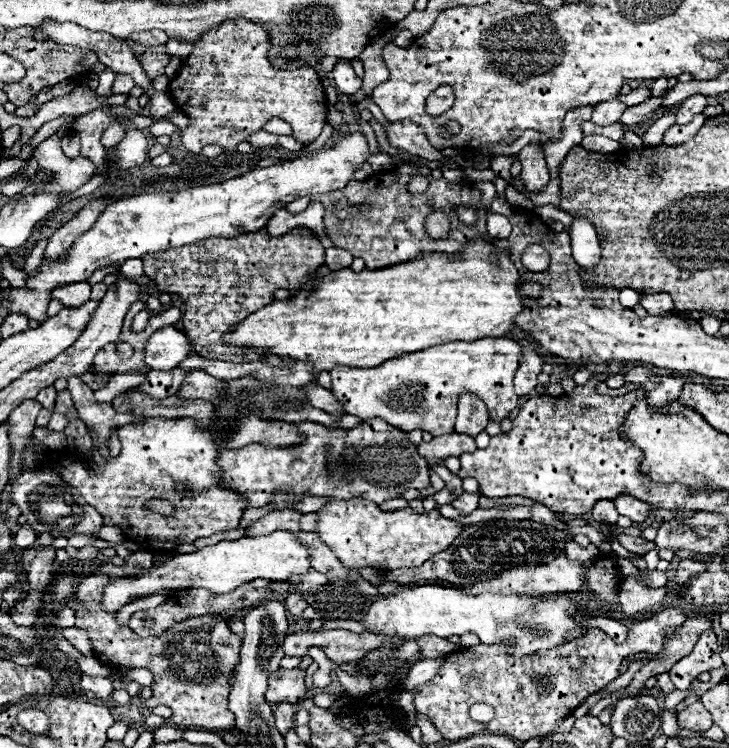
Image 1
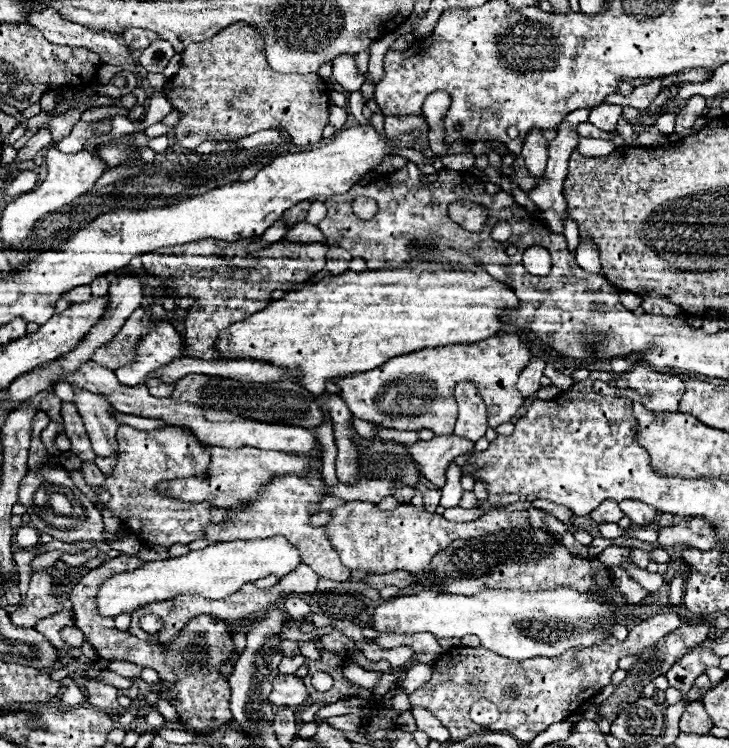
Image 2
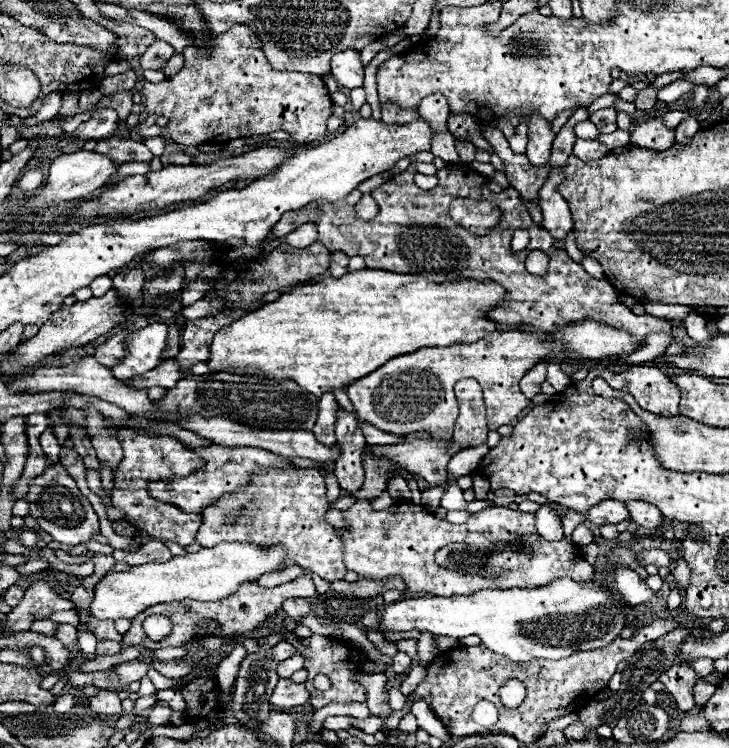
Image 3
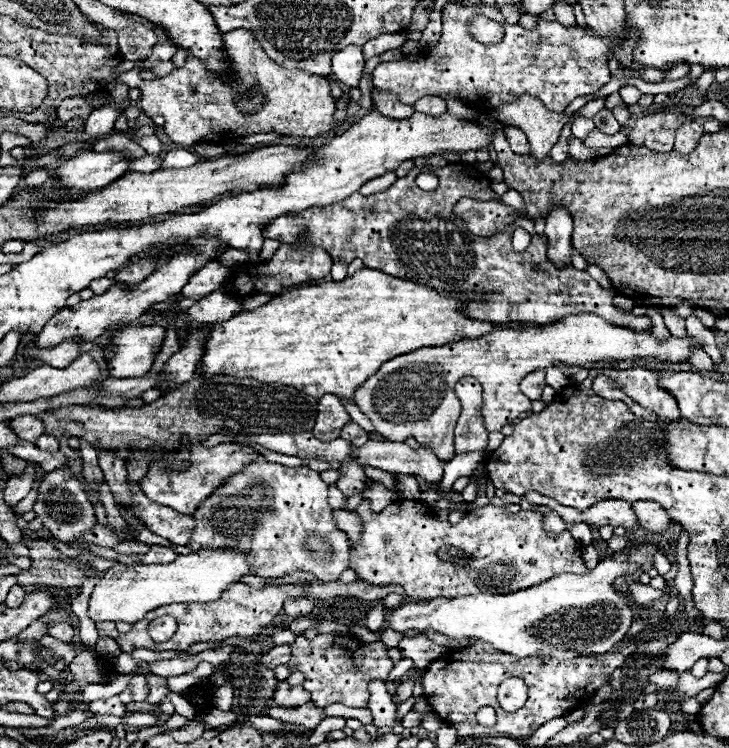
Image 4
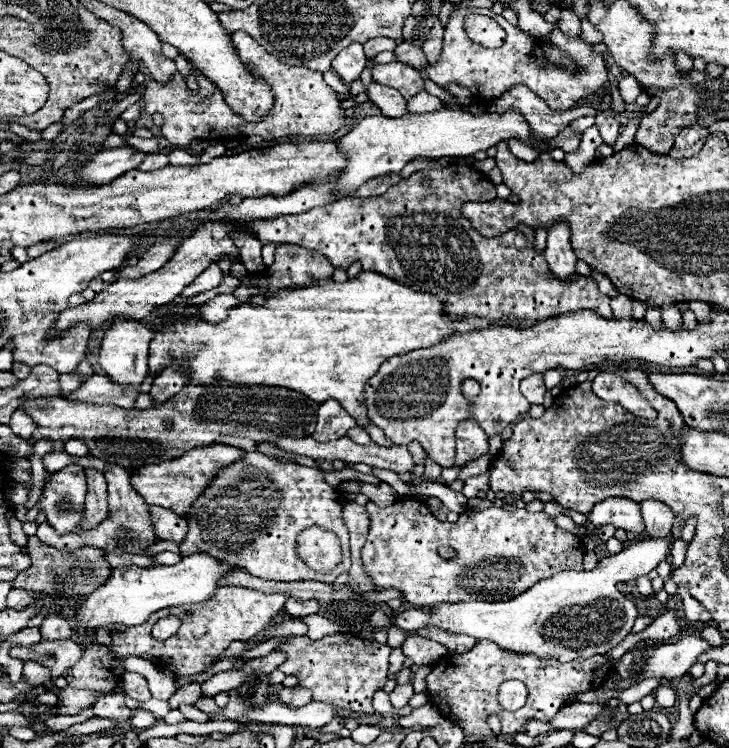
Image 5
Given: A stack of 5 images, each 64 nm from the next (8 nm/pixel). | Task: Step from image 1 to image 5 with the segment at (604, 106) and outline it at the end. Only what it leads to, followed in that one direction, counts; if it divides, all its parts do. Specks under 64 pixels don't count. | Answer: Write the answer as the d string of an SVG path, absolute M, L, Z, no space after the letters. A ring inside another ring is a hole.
M598 112L596 114L596 126L600 130L600 136L604 140L604 144L614 146L618 134L620 134L620 122L614 118L612 112Z

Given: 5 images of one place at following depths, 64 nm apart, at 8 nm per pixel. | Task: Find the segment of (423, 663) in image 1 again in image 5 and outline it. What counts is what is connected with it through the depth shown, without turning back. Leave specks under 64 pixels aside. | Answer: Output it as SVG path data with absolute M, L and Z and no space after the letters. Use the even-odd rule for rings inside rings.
M398 684L392 692L390 692L390 702L394 708L402 708L408 704L408 700L412 698L414 690L412 690L412 684Z

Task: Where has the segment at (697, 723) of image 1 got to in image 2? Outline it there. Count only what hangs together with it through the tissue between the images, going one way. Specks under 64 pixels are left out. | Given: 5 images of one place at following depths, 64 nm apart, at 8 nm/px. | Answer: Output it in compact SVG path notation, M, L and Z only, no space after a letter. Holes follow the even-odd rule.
M702 702L688 704L682 718L680 718L680 730L682 732L710 732L712 720L706 714Z

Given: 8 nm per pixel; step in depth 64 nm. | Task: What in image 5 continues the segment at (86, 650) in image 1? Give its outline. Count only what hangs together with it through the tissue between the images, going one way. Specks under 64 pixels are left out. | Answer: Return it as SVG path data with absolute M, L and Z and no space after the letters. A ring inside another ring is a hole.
M48 614L44 618L44 622L40 624L40 632L42 632L42 640L68 640L68 638L72 638L72 628L70 628L68 620L64 620L56 614Z

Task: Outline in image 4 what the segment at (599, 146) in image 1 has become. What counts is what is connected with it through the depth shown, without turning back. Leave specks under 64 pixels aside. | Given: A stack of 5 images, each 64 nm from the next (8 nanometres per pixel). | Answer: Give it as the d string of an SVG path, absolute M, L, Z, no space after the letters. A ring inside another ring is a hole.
M570 136L570 140L568 140L568 152L570 152L570 156L576 156L578 160L598 158L598 154L596 154L594 150L586 148L586 146L582 144L582 140L580 140L580 138L574 138L574 136Z

